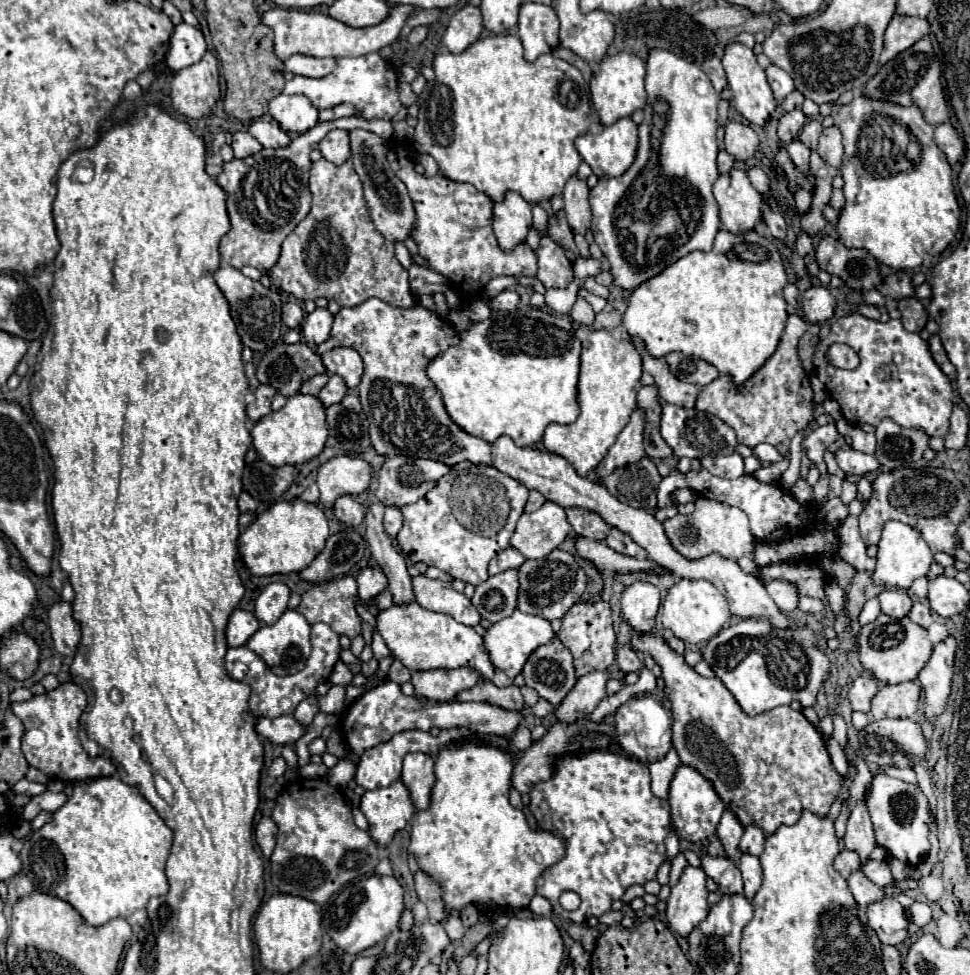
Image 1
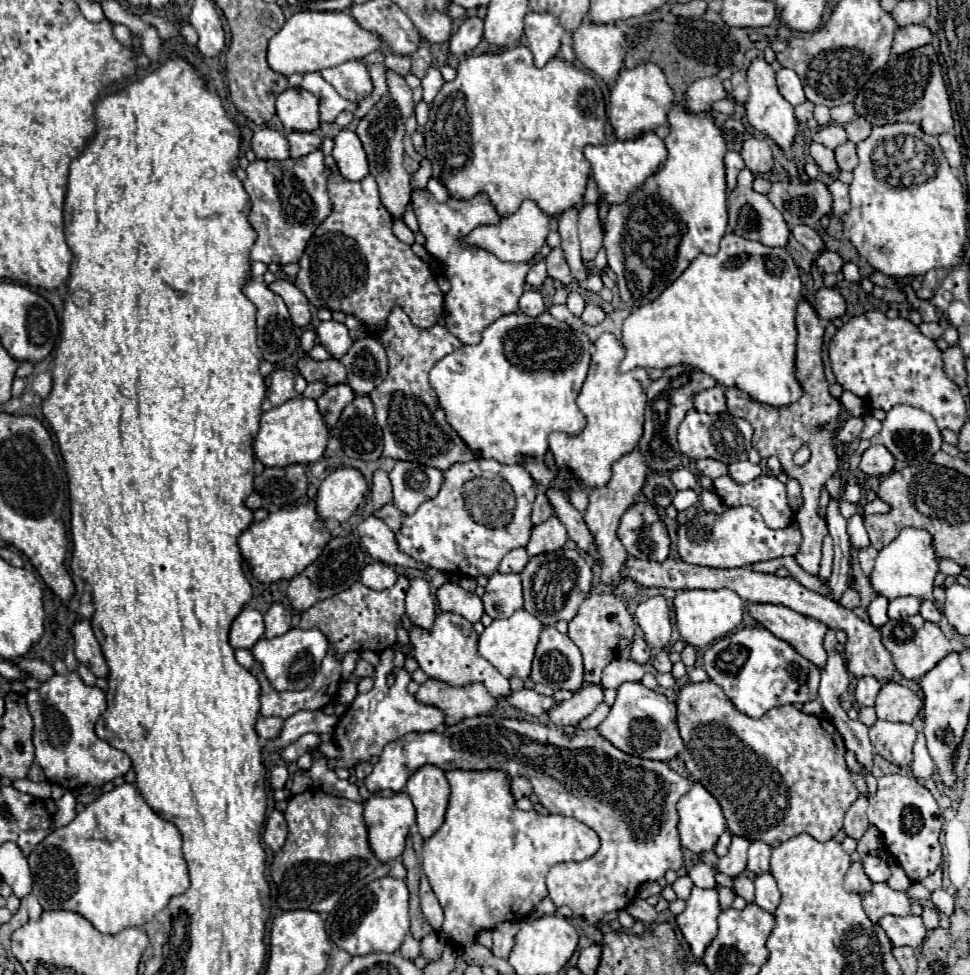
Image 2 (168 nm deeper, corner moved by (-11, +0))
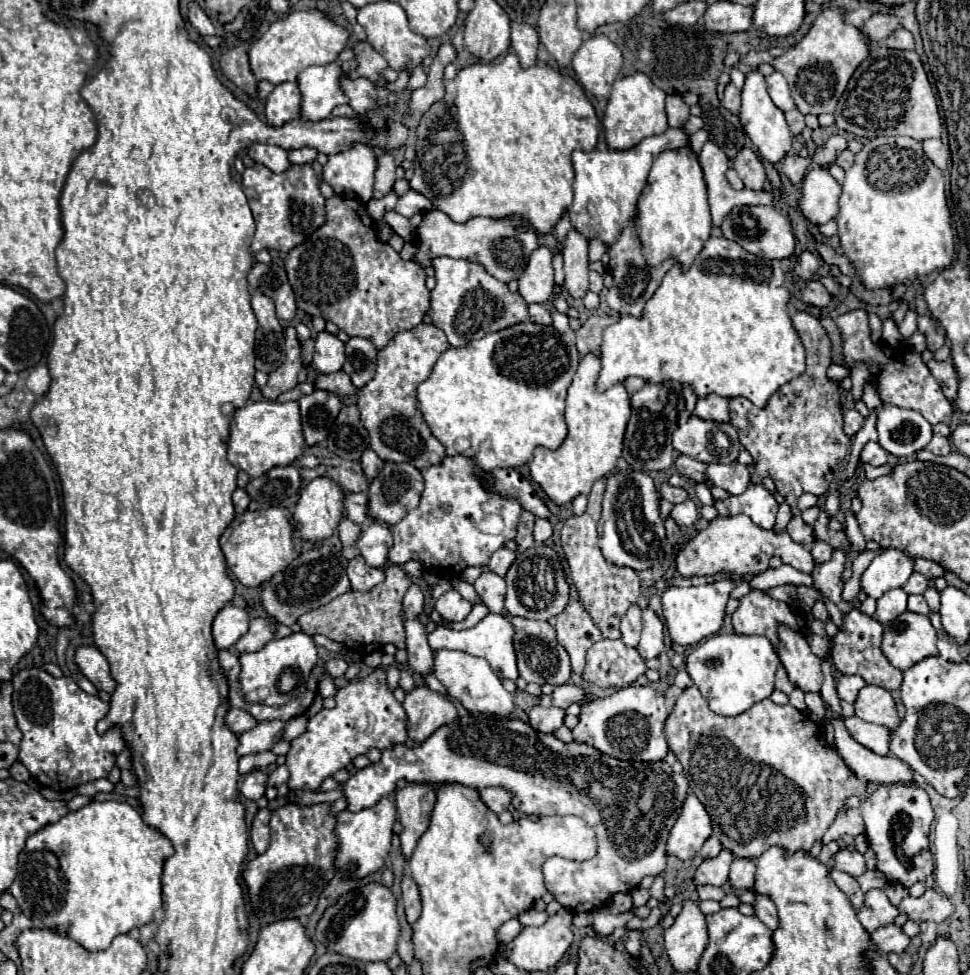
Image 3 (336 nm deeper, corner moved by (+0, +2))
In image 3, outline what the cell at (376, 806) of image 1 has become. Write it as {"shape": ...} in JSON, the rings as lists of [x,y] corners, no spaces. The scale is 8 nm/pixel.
{"shape":[[[382,797],[374,807],[362,809],[362,811],[342,811],[336,815],[338,825],[336,825],[336,835],[340,839],[338,855],[336,855],[336,867],[340,873],[344,873],[350,879],[362,879],[374,871],[378,871],[390,851],[390,841],[392,841],[392,825],[396,823],[396,805],[388,799]]]}

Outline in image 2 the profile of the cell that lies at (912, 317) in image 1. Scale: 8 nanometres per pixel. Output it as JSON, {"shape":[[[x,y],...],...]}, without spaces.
{"shape":[[[921,323],[919,329],[921,329],[921,333],[923,333],[925,337],[929,337],[929,339],[933,339],[933,341],[937,341],[937,339],[943,335],[943,329],[941,329],[939,323]]]}

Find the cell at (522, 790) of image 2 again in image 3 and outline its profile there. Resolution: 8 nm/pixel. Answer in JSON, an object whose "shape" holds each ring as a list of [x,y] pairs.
{"shape":[[[486,787],[480,791],[480,797],[494,813],[500,813],[512,805],[512,795],[506,787]]]}

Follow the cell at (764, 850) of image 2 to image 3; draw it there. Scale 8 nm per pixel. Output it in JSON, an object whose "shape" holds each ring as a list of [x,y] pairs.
{"shape":[[[736,857],[732,867],[730,867],[730,885],[734,889],[738,889],[738,891],[752,889],[754,875],[756,875],[756,863],[754,863],[754,859]]]}

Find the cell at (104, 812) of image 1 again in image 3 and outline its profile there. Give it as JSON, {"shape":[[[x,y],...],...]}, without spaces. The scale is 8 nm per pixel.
{"shape":[[[92,801],[28,837],[10,893],[22,913],[32,919],[34,927],[60,929],[88,951],[102,951],[110,947],[116,935],[128,933],[154,919],[154,913],[162,907],[160,879],[164,861],[172,855],[172,843],[158,829],[146,825],[132,805],[126,801]]]}

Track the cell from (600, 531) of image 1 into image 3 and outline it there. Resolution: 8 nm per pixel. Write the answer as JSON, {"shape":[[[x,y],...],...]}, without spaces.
{"shape":[[[602,477],[594,483],[594,487],[588,495],[586,511],[582,515],[572,515],[564,523],[560,543],[562,543],[562,549],[564,549],[566,561],[570,565],[572,581],[574,581],[578,593],[580,593],[582,605],[590,611],[594,623],[598,623],[604,637],[618,639],[620,637],[620,621],[626,615],[628,607],[632,603],[636,603],[636,599],[640,595],[640,579],[638,579],[634,569],[618,567],[618,565],[606,561],[600,547],[598,547],[596,527],[598,527],[598,521],[600,521],[600,503],[602,503],[602,495],[604,495],[604,489],[606,489],[606,479],[608,477]]]}

